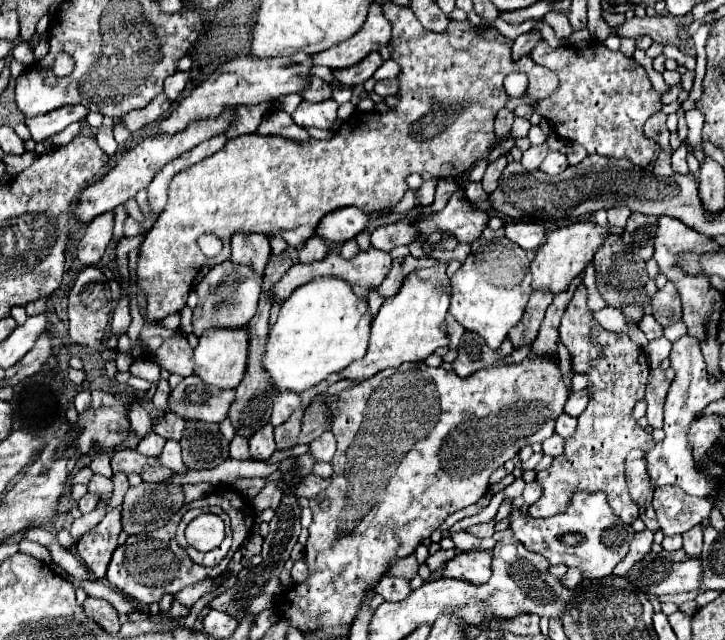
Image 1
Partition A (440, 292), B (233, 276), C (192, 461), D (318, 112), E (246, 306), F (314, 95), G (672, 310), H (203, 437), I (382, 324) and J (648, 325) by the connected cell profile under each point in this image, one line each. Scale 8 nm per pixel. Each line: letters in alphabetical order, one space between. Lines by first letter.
A I
B E
C H
D
F
G
J

